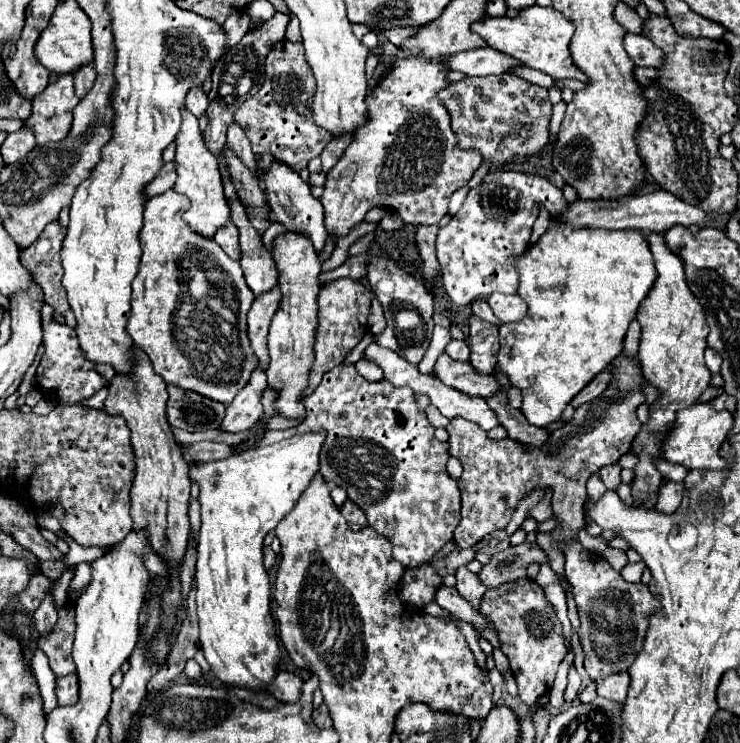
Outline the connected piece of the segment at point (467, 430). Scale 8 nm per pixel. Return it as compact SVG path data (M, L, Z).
M620 353L610 367L612 381L608 383L606 391L594 401L580 405L566 425L550 431L546 445L536 447L514 439L494 441L476 423L460 417L448 423L448 455L462 463L462 475L458 479L462 495L462 521L454 533L458 547L474 547L490 533L504 529L520 499L534 489L550 489L553 517L559 520L559 524L552 531L538 533L537 544L546 552L552 571L566 581L565 558L557 543L576 539L576 531L584 527L582 507L586 499L586 481L602 467L618 463L618 459L630 451L632 441L642 427L636 417L636 409L644 403L642 387L646 385L646 379L642 375L638 357Z

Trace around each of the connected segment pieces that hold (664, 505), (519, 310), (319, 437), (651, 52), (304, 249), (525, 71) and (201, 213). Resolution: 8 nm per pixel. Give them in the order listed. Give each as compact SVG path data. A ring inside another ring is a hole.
M666 481L662 487L660 487L660 493L658 493L658 503L656 503L656 511L660 513L674 513L682 501L682 495L684 495L684 485L682 483L676 483L676 481Z
M492 293L488 297L488 303L494 311L494 315L500 319L500 323L520 321L526 313L526 305L518 295L504 295L504 293Z
M326 431L302 433L274 445L254 447L236 453L222 461L194 463L188 469L190 481L200 487L202 527L196 559L196 603L200 623L200 649L212 667L212 673L222 683L234 683L254 691L264 691L264 685L276 675L280 645L276 639L274 617L270 613L270 581L262 565L264 535L270 533L296 505L298 497L308 489L320 469L320 449Z
M626 33L626 37L624 37L624 47L626 47L630 59L632 59L638 67L658 69L660 65L664 65L664 51L660 51L660 49L658 49L648 37L644 37L644 35Z
M284 233L274 239L272 257L278 269L278 283L282 289L282 303L276 311L270 331L268 331L268 351L270 351L270 367L266 371L268 383L278 391L278 399L274 403L276 411L284 417L302 419L304 405L300 401L302 391L306 389L308 369L314 361L314 335L318 325L318 293L320 293L320 261L312 249L312 241L308 237L296 237L296 233Z
M520 67L520 69L514 71L514 75L520 75L520 77L524 77L526 81L536 83L536 85L546 87L546 89L556 87L556 79L552 79L552 77L544 75L544 73L540 73L540 71L534 71L534 69L530 69L530 67Z
M182 109L182 125L180 125L180 131L178 131L174 143L176 143L174 163L176 163L178 177L176 177L176 183L172 189L176 193L186 195L192 203L192 207L184 213L184 221L192 229L196 229L200 235L214 237L216 229L222 227L230 219L230 207L224 197L222 177L218 171L218 159L208 151L208 147L204 143L204 135L198 127L198 119L192 113L188 113L188 109Z

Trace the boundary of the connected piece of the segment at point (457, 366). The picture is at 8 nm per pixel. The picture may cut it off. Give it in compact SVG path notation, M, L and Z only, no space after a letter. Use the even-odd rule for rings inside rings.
M442 353L442 357L438 357L434 371L444 385L454 387L470 397L490 399L502 389L502 385L498 383L494 373L492 375L478 373L470 363L454 361L446 353Z

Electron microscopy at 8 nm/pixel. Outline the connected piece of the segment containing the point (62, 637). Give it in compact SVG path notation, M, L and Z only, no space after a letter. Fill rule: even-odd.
M64 607L58 611L58 623L52 633L42 635L38 645L50 659L50 669L56 677L64 677L68 673L76 673L72 661L72 643L74 643L74 613L72 607Z

